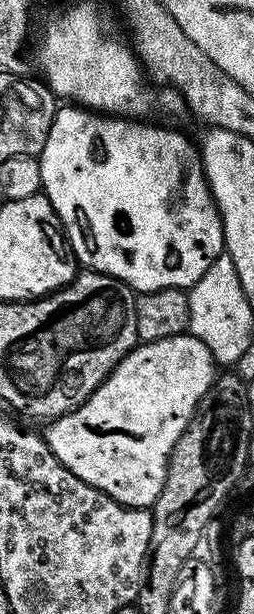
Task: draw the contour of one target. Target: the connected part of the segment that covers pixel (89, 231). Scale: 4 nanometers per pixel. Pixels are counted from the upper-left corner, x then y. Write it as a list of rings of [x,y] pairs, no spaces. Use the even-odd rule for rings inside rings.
[[[63,105],[58,108],[53,117],[53,125],[49,129],[49,137],[45,141],[43,151],[37,156],[41,169],[42,194],[53,205],[57,217],[63,222],[63,229],[67,242],[71,244],[71,252],[84,268],[100,271],[111,275],[126,283],[132,291],[160,291],[177,287],[190,289],[196,281],[213,265],[218,255],[224,254],[223,245],[223,218],[215,204],[211,186],[207,183],[207,174],[203,172],[203,157],[198,146],[195,147],[179,131],[171,127],[154,127],[151,121],[136,121],[131,117],[116,117],[105,115],[78,105]]]

